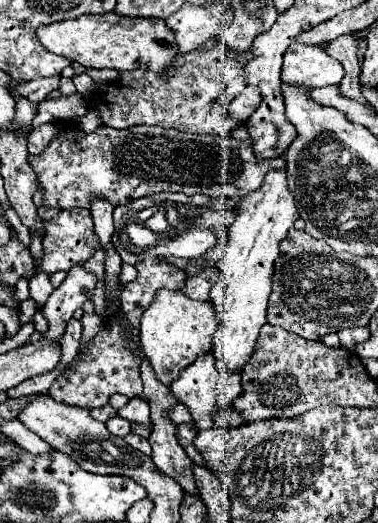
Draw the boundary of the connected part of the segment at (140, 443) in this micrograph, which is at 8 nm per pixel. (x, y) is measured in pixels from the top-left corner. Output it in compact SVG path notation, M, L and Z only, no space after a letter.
M129 434L129 436L125 436L125 442L127 442L127 444L131 446L131 448L139 450L139 452L145 452L145 454L151 454L151 446L149 446L149 442L147 442L145 438L137 436L137 434Z

